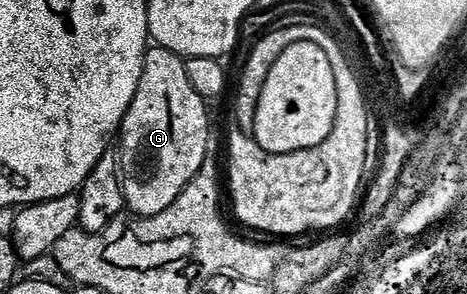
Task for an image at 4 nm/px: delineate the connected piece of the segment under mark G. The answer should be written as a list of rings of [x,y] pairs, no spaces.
[[[153,46],[146,51],[145,61],[143,62],[143,78],[139,78],[139,90],[135,90],[135,98],[131,102],[131,106],[127,110],[127,114],[123,118],[119,129],[119,141],[121,140],[121,150],[119,149],[119,173],[122,188],[122,196],[125,199],[124,207],[132,213],[134,217],[138,216],[154,216],[155,214],[163,214],[163,210],[167,210],[167,206],[171,206],[171,202],[175,202],[175,198],[179,198],[179,194],[189,185],[195,178],[195,174],[200,172],[203,162],[210,155],[209,152],[209,112],[207,109],[207,101],[201,97],[195,90],[195,86],[191,86],[191,78],[187,78],[187,70],[185,69],[185,60],[178,56],[176,52],[167,50],[160,46]]]

